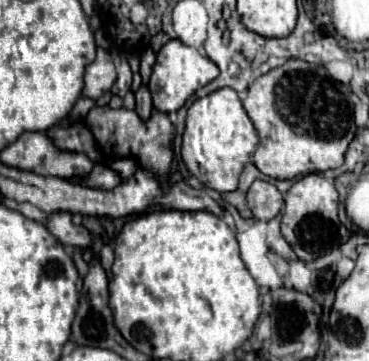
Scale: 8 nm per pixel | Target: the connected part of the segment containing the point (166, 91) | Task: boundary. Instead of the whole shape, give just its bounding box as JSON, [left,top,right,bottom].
[149,40,219,112]

